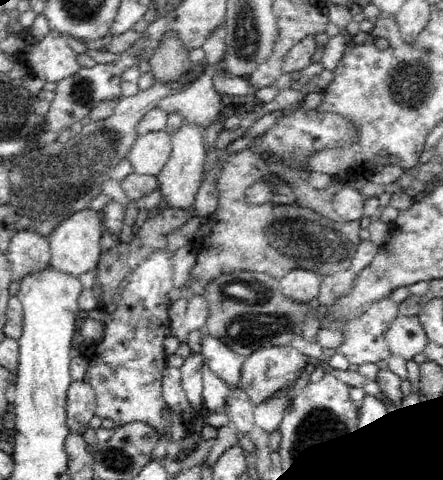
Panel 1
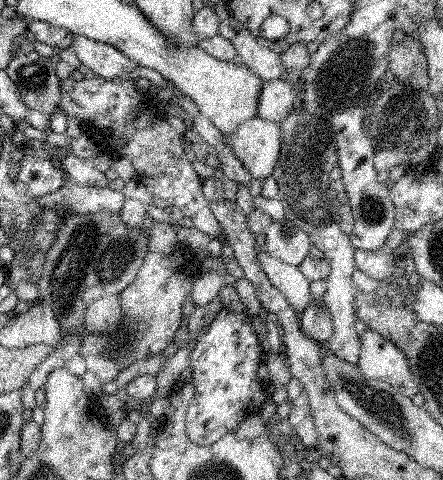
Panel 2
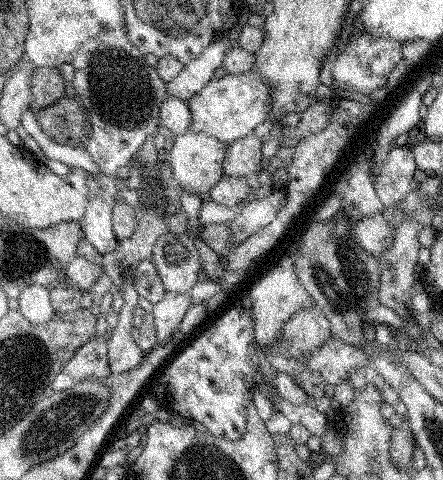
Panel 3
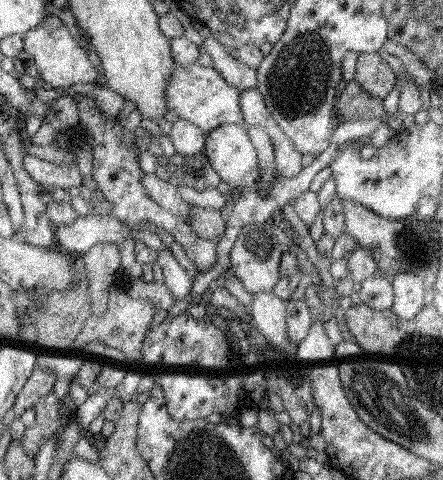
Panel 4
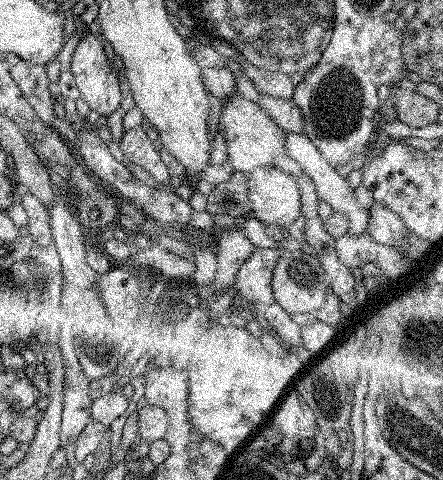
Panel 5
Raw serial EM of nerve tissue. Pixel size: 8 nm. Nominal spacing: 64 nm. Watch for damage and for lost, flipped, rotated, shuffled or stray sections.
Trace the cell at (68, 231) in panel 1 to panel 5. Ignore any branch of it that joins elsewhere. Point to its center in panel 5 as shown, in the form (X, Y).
(274, 195)

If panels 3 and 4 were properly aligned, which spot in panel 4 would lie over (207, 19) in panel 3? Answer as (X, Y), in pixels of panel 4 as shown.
(212, 5)

